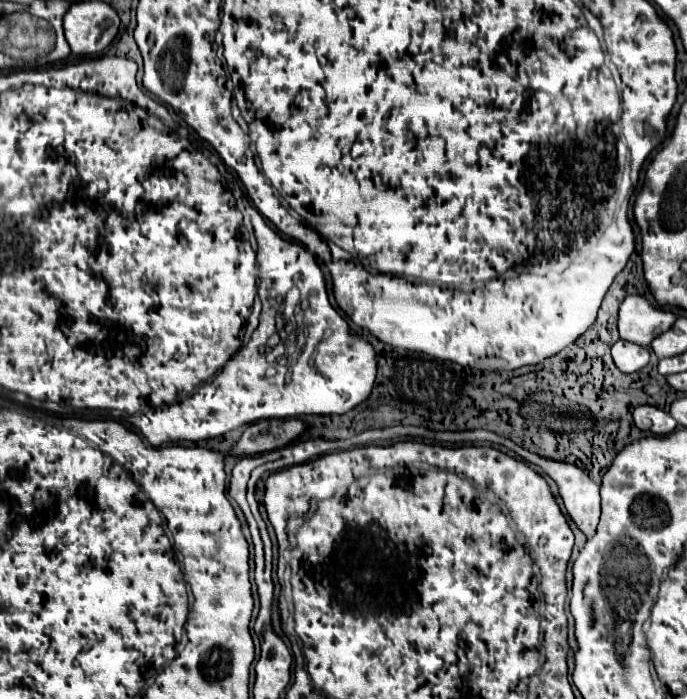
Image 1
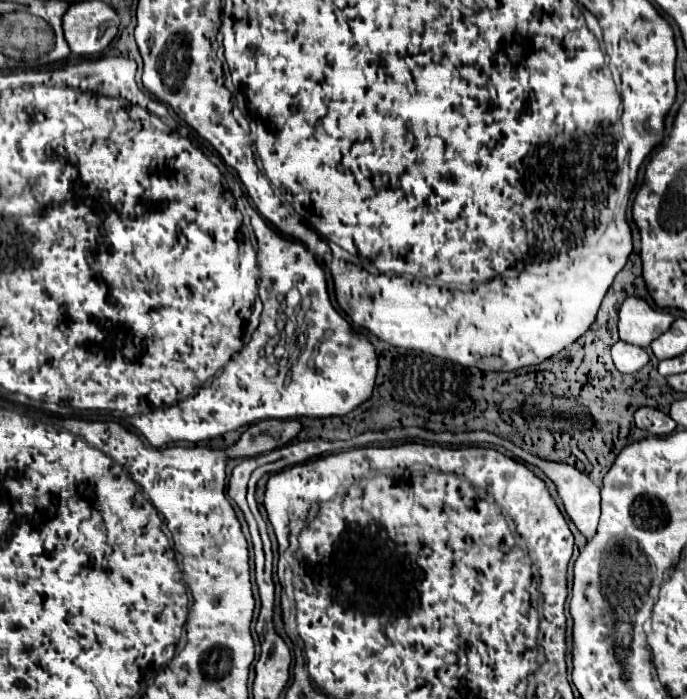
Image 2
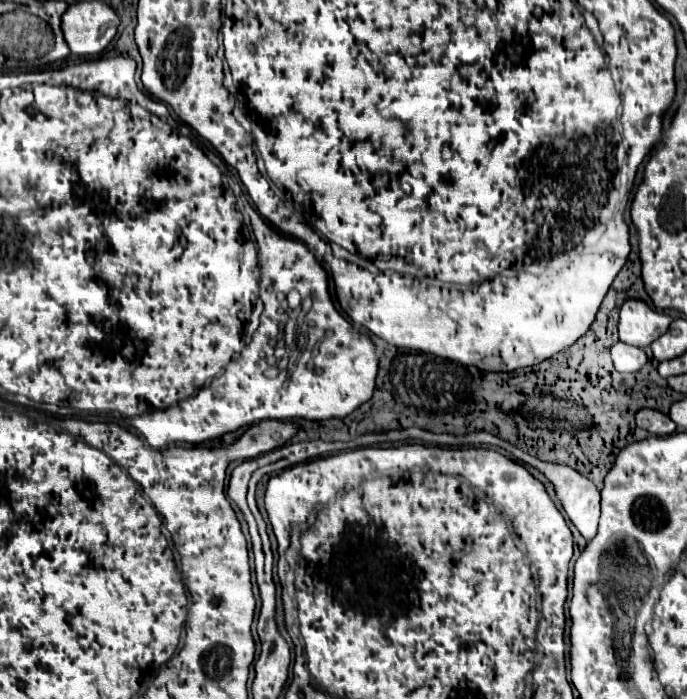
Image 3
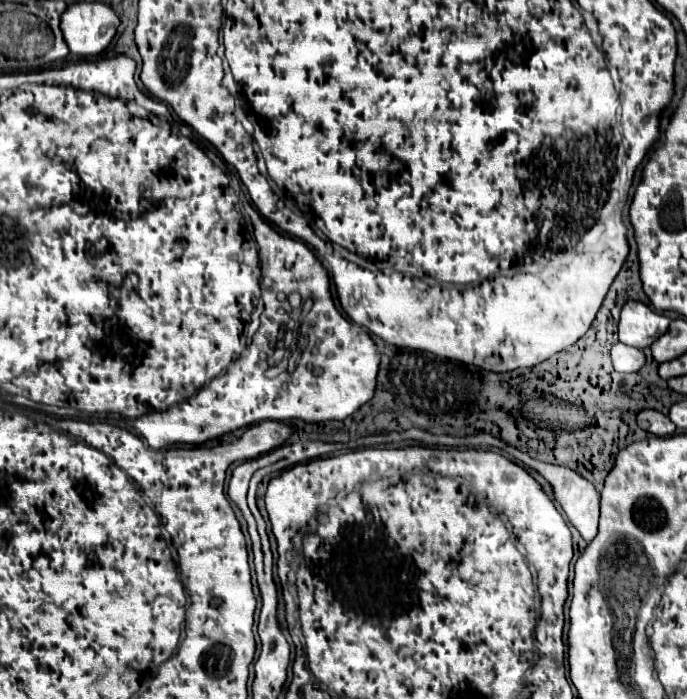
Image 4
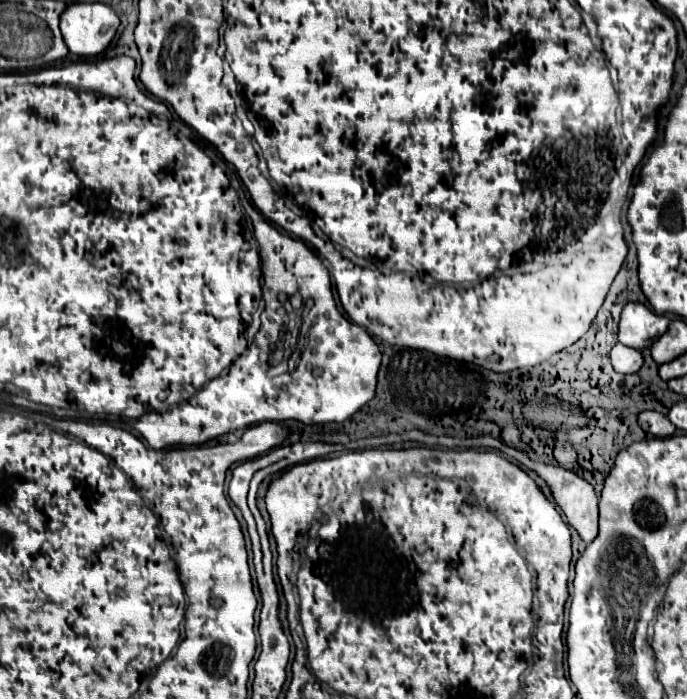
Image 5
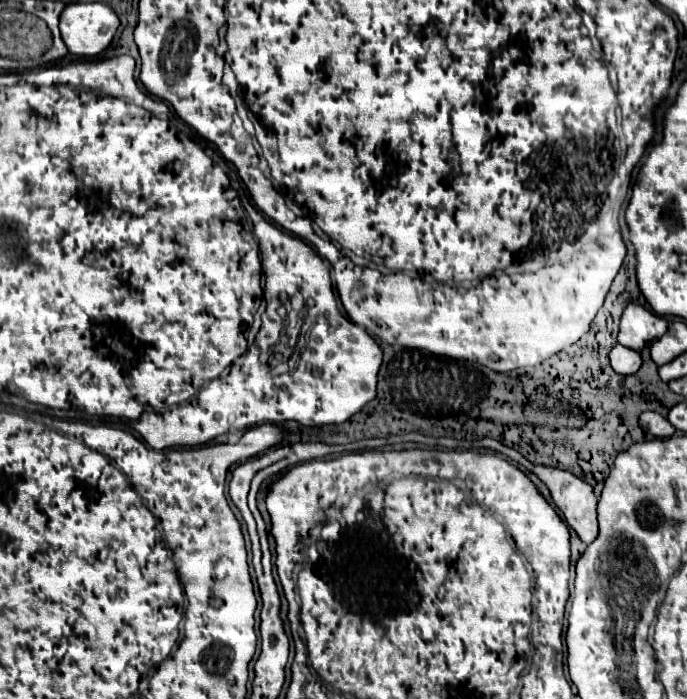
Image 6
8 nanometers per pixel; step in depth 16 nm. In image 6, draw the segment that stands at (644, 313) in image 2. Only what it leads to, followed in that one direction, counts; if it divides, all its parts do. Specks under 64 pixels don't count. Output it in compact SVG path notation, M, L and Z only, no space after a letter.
M628 304L628 308L622 314L618 342L624 344L626 348L640 352L642 348L658 340L666 332L666 328L668 328L668 322L662 316L656 316L654 312L642 306Z

